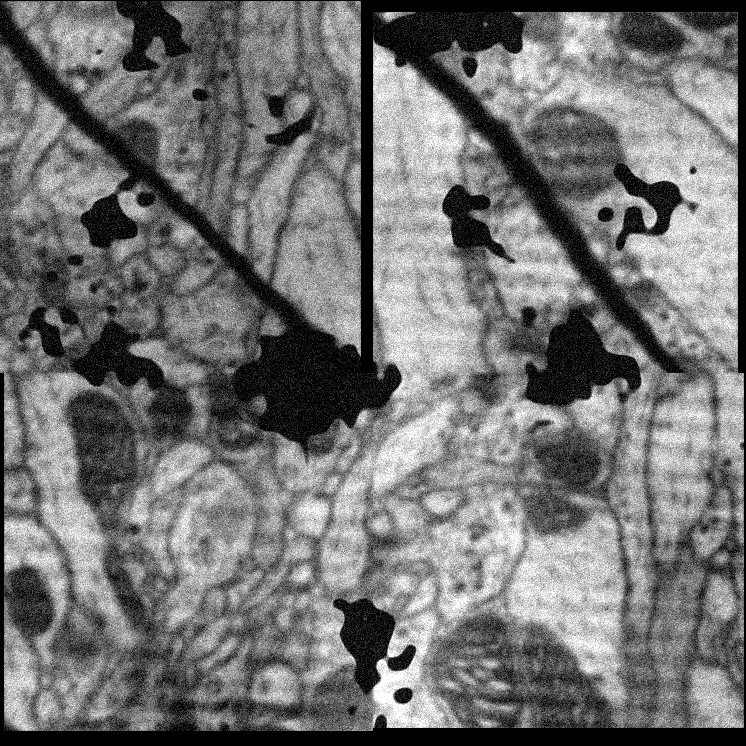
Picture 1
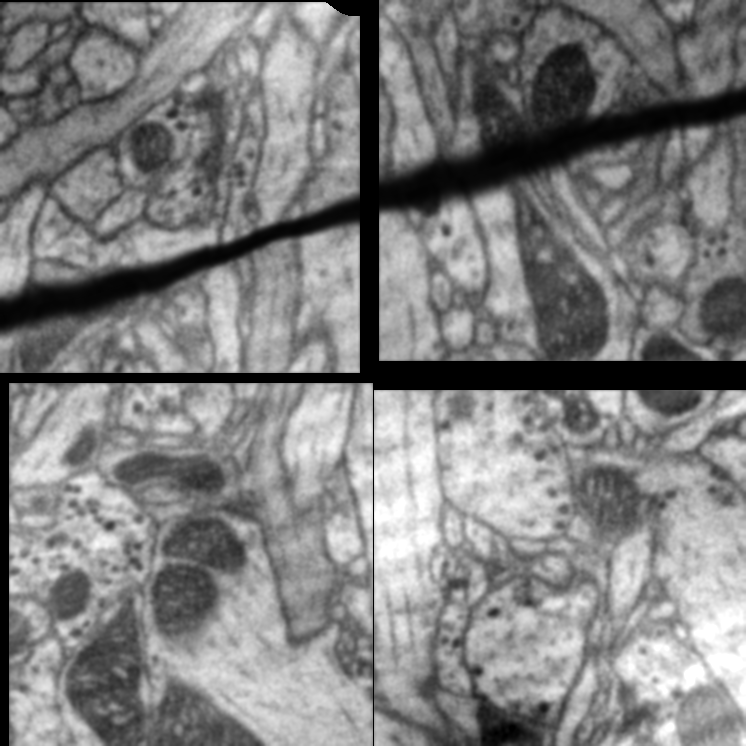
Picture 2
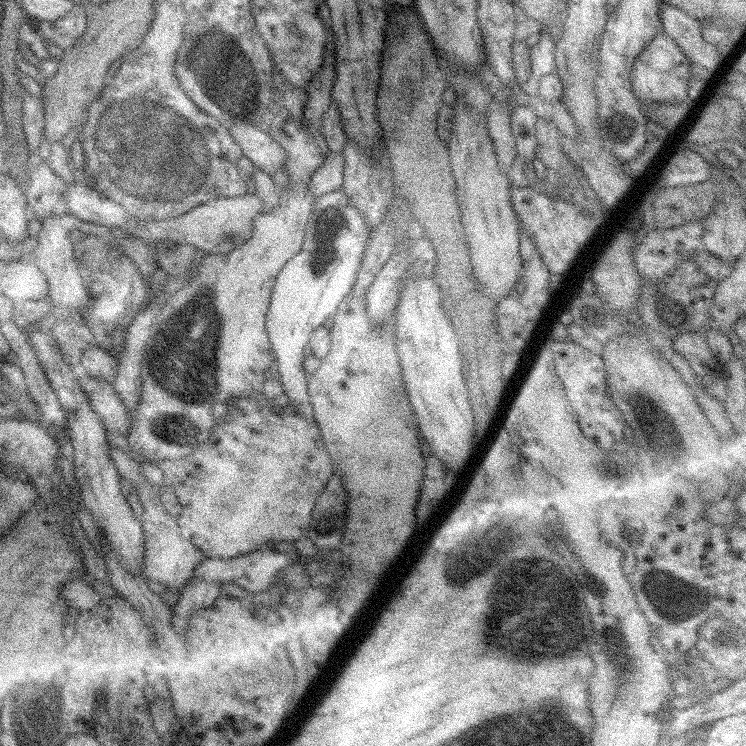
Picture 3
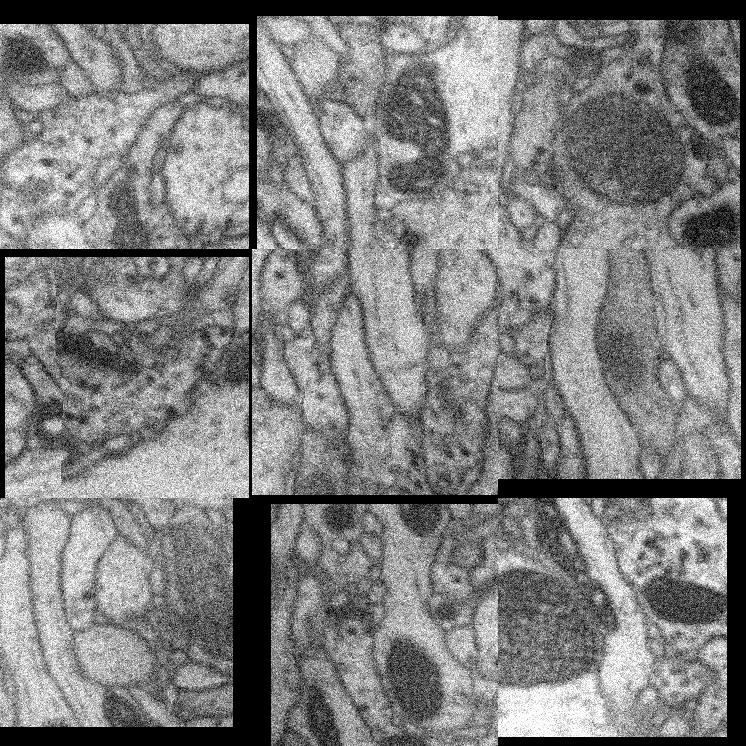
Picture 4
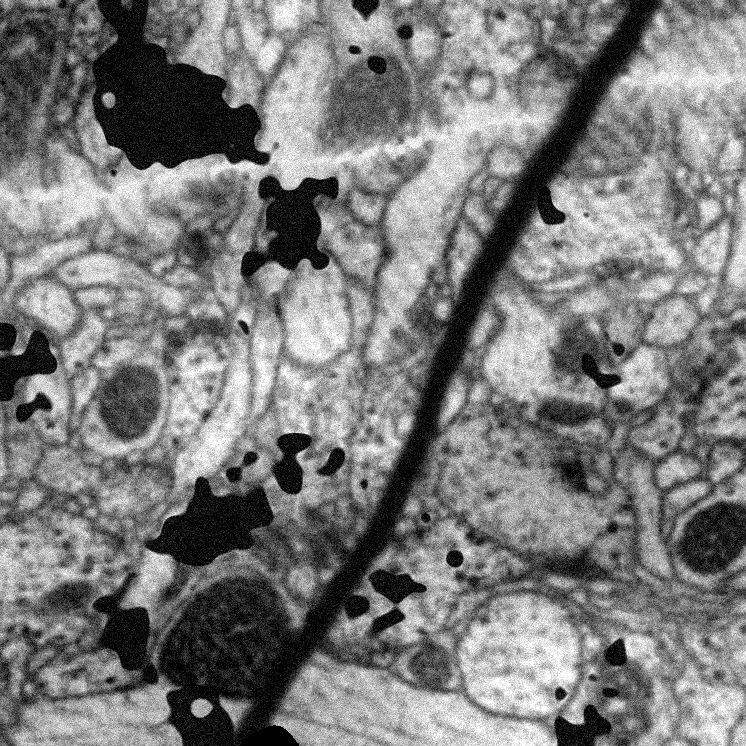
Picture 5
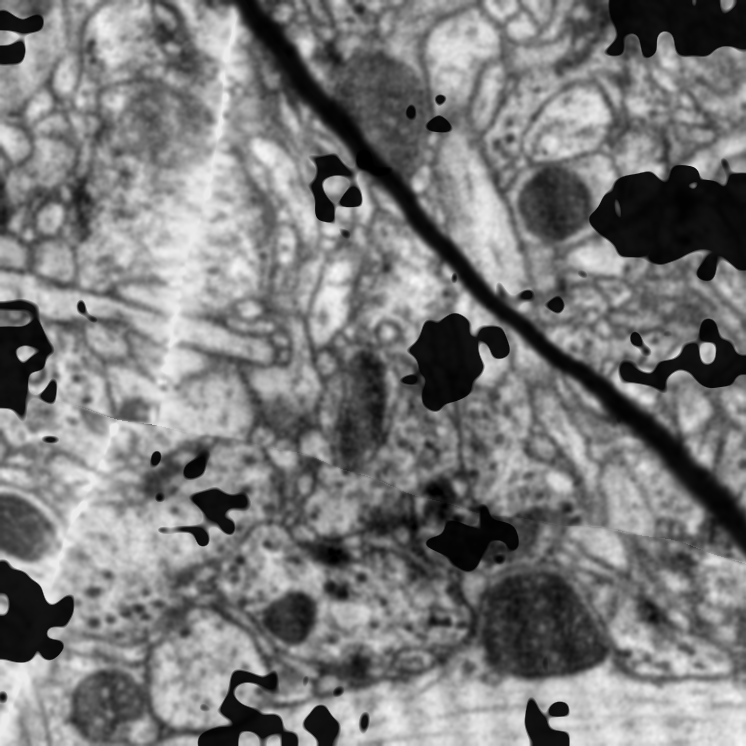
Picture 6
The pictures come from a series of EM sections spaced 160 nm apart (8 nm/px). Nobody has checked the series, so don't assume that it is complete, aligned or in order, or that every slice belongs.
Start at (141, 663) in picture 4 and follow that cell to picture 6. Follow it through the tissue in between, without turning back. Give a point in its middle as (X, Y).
(560, 205)

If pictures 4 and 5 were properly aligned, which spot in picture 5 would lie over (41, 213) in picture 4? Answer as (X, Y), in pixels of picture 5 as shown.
(711, 698)

